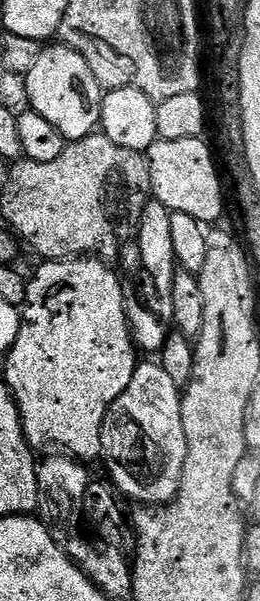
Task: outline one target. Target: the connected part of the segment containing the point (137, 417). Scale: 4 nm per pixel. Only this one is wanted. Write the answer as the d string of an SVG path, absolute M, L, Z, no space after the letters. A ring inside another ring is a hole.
M138 361L135 376L131 376L131 384L111 404L107 416L101 425L101 458L109 469L112 485L120 489L129 498L134 498L137 504L146 507L164 506L173 501L181 483L183 464L187 460L187 432L183 432L183 416L181 415L182 391L175 386L174 381L167 376L160 361Z

